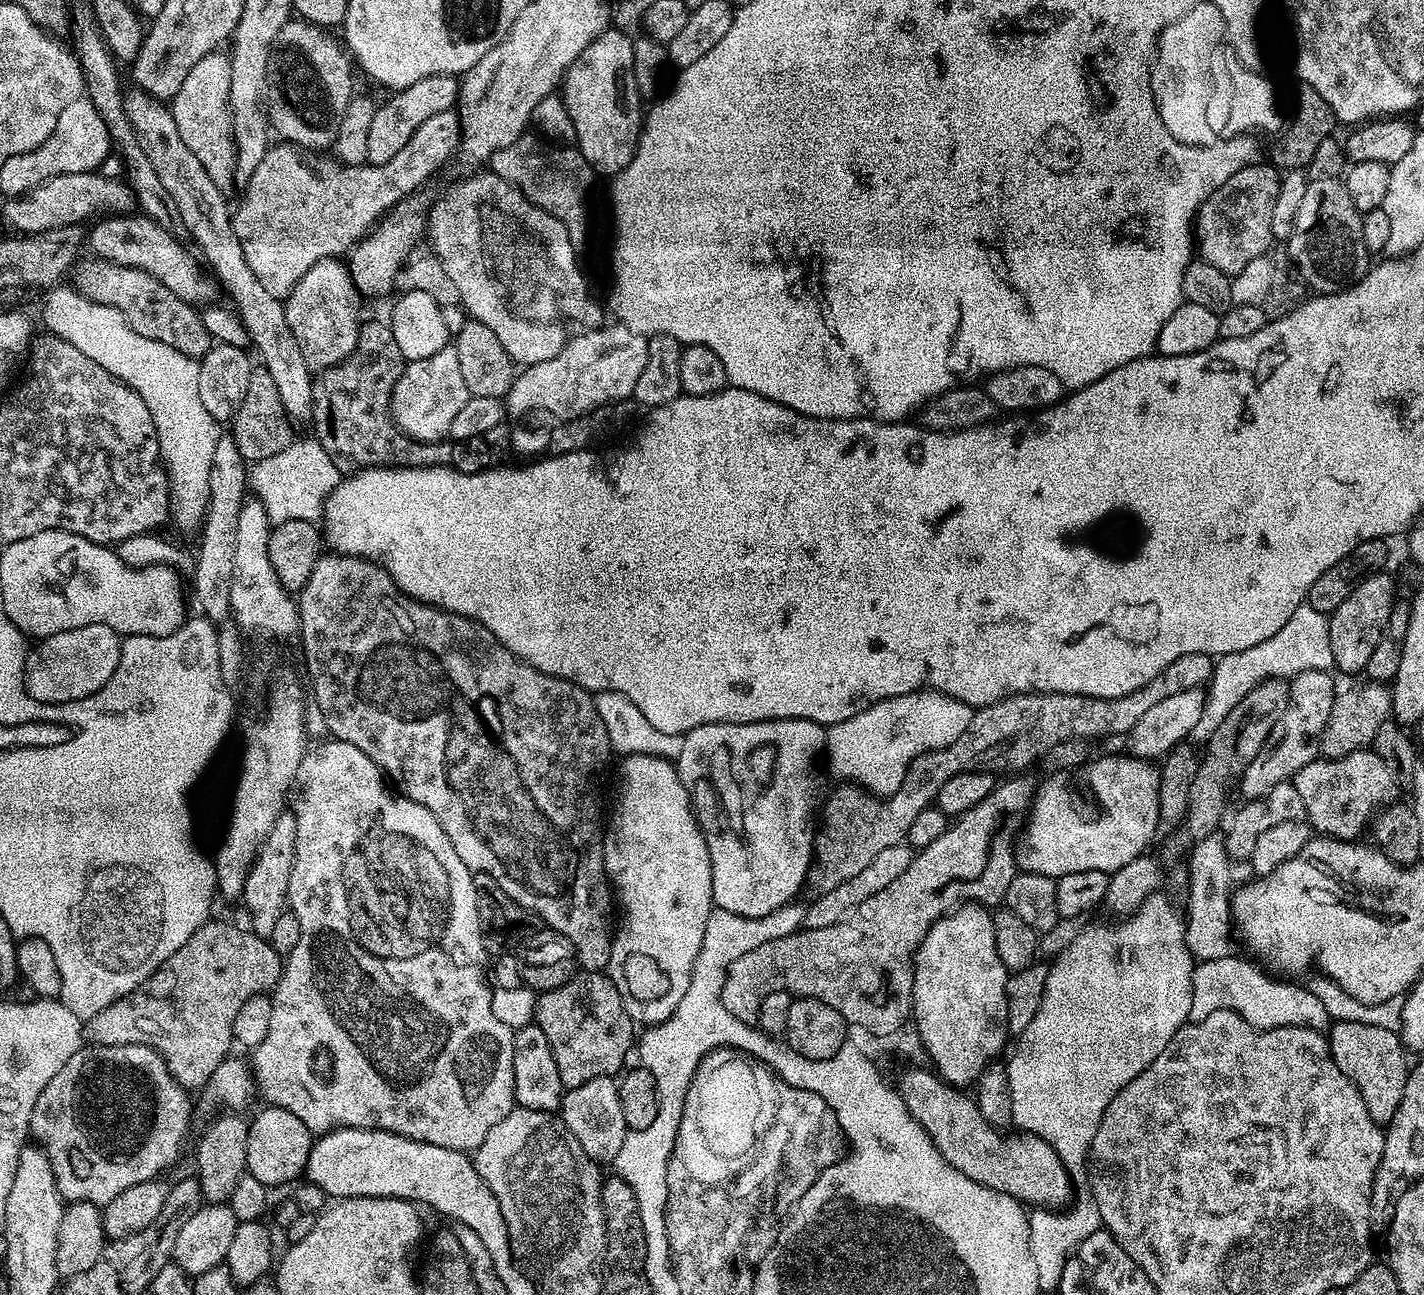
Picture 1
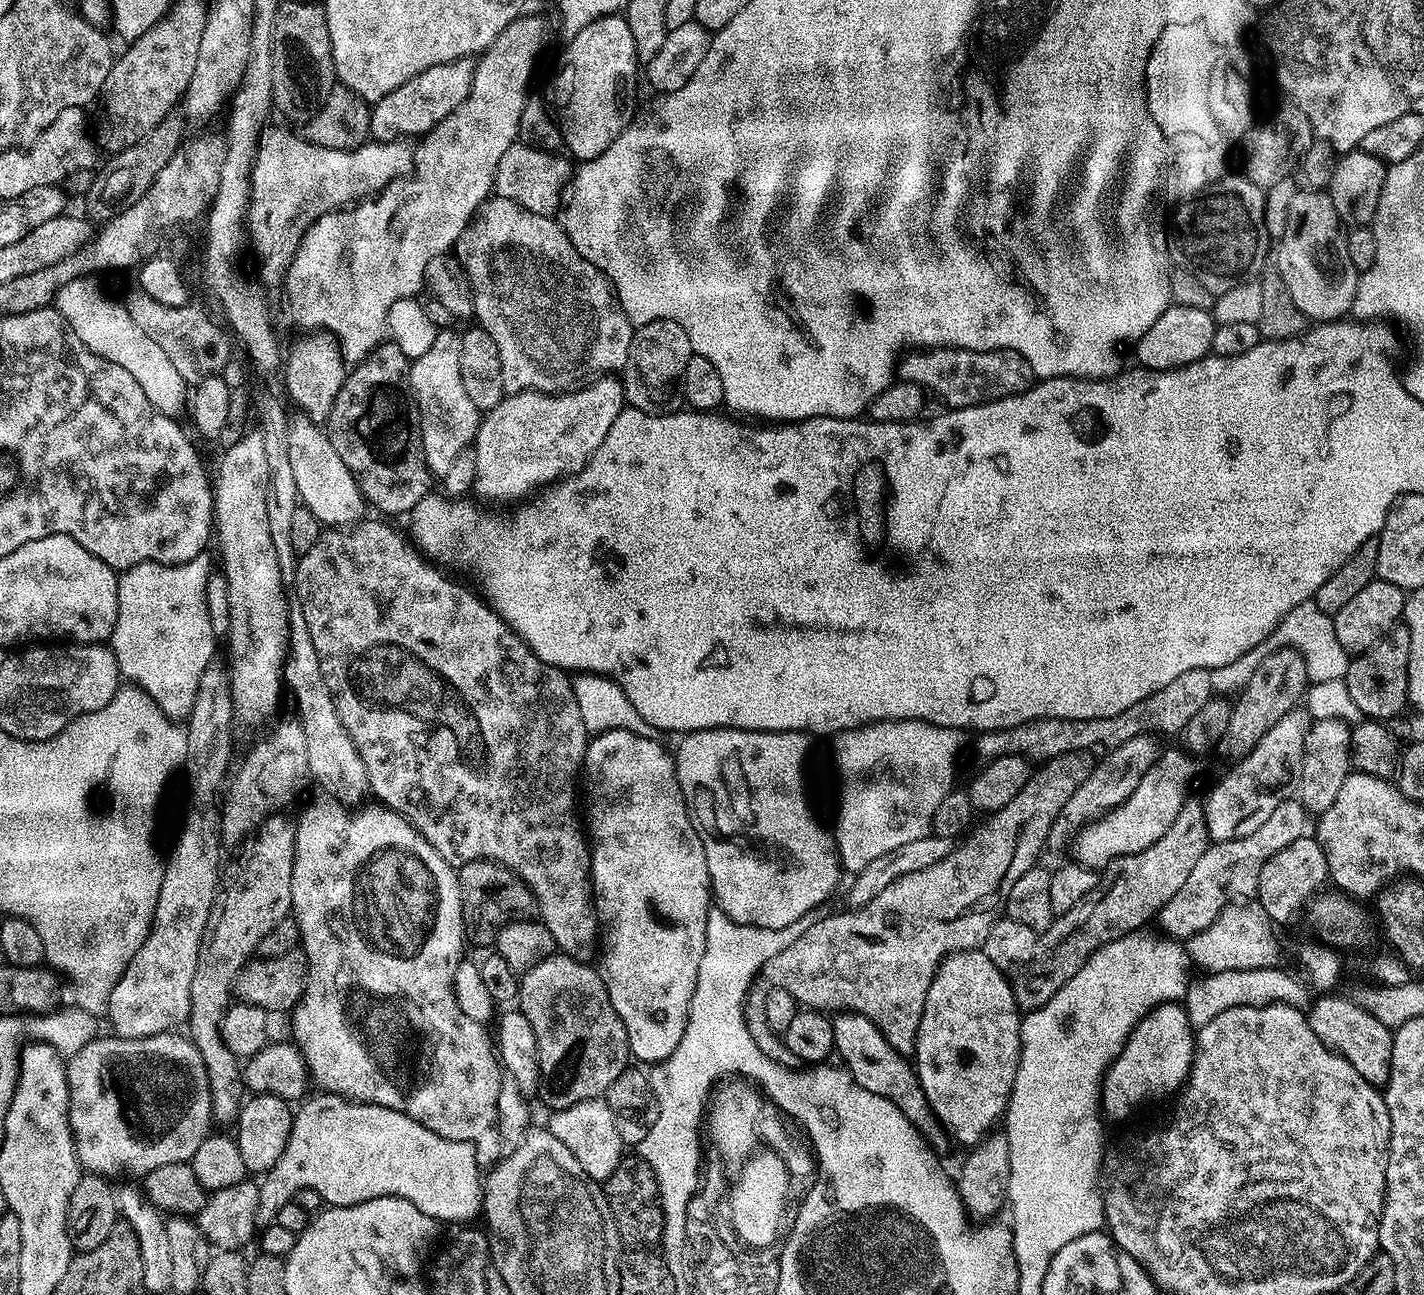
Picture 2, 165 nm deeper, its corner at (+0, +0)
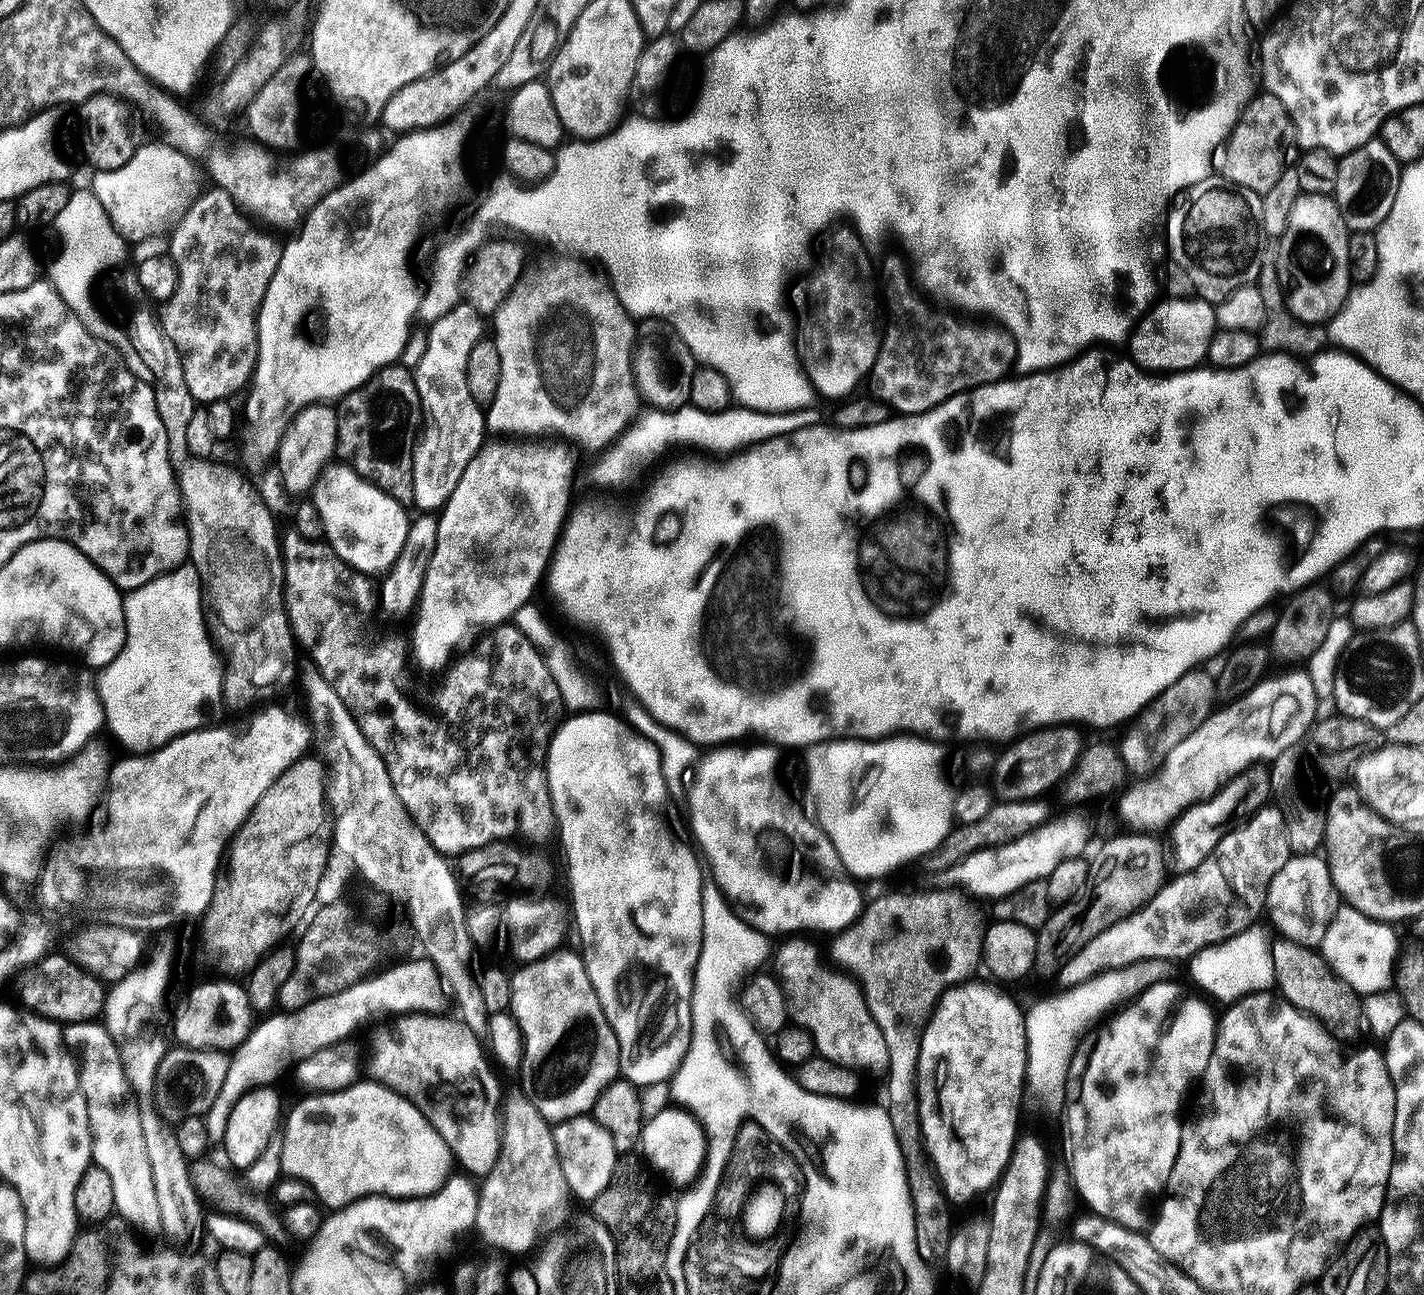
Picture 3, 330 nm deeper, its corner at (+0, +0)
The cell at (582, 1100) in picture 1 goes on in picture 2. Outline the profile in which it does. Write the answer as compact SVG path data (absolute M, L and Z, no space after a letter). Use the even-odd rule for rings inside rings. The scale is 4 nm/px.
M607 1099L587 1100L578 1102L569 1108L558 1108L551 1113L546 1120L546 1127L574 1158L578 1158L582 1170L591 1180L606 1181L610 1174L614 1174L614 1166L625 1155L626 1145L618 1138L618 1130L614 1127L614 1114L610 1114L610 1106Z

